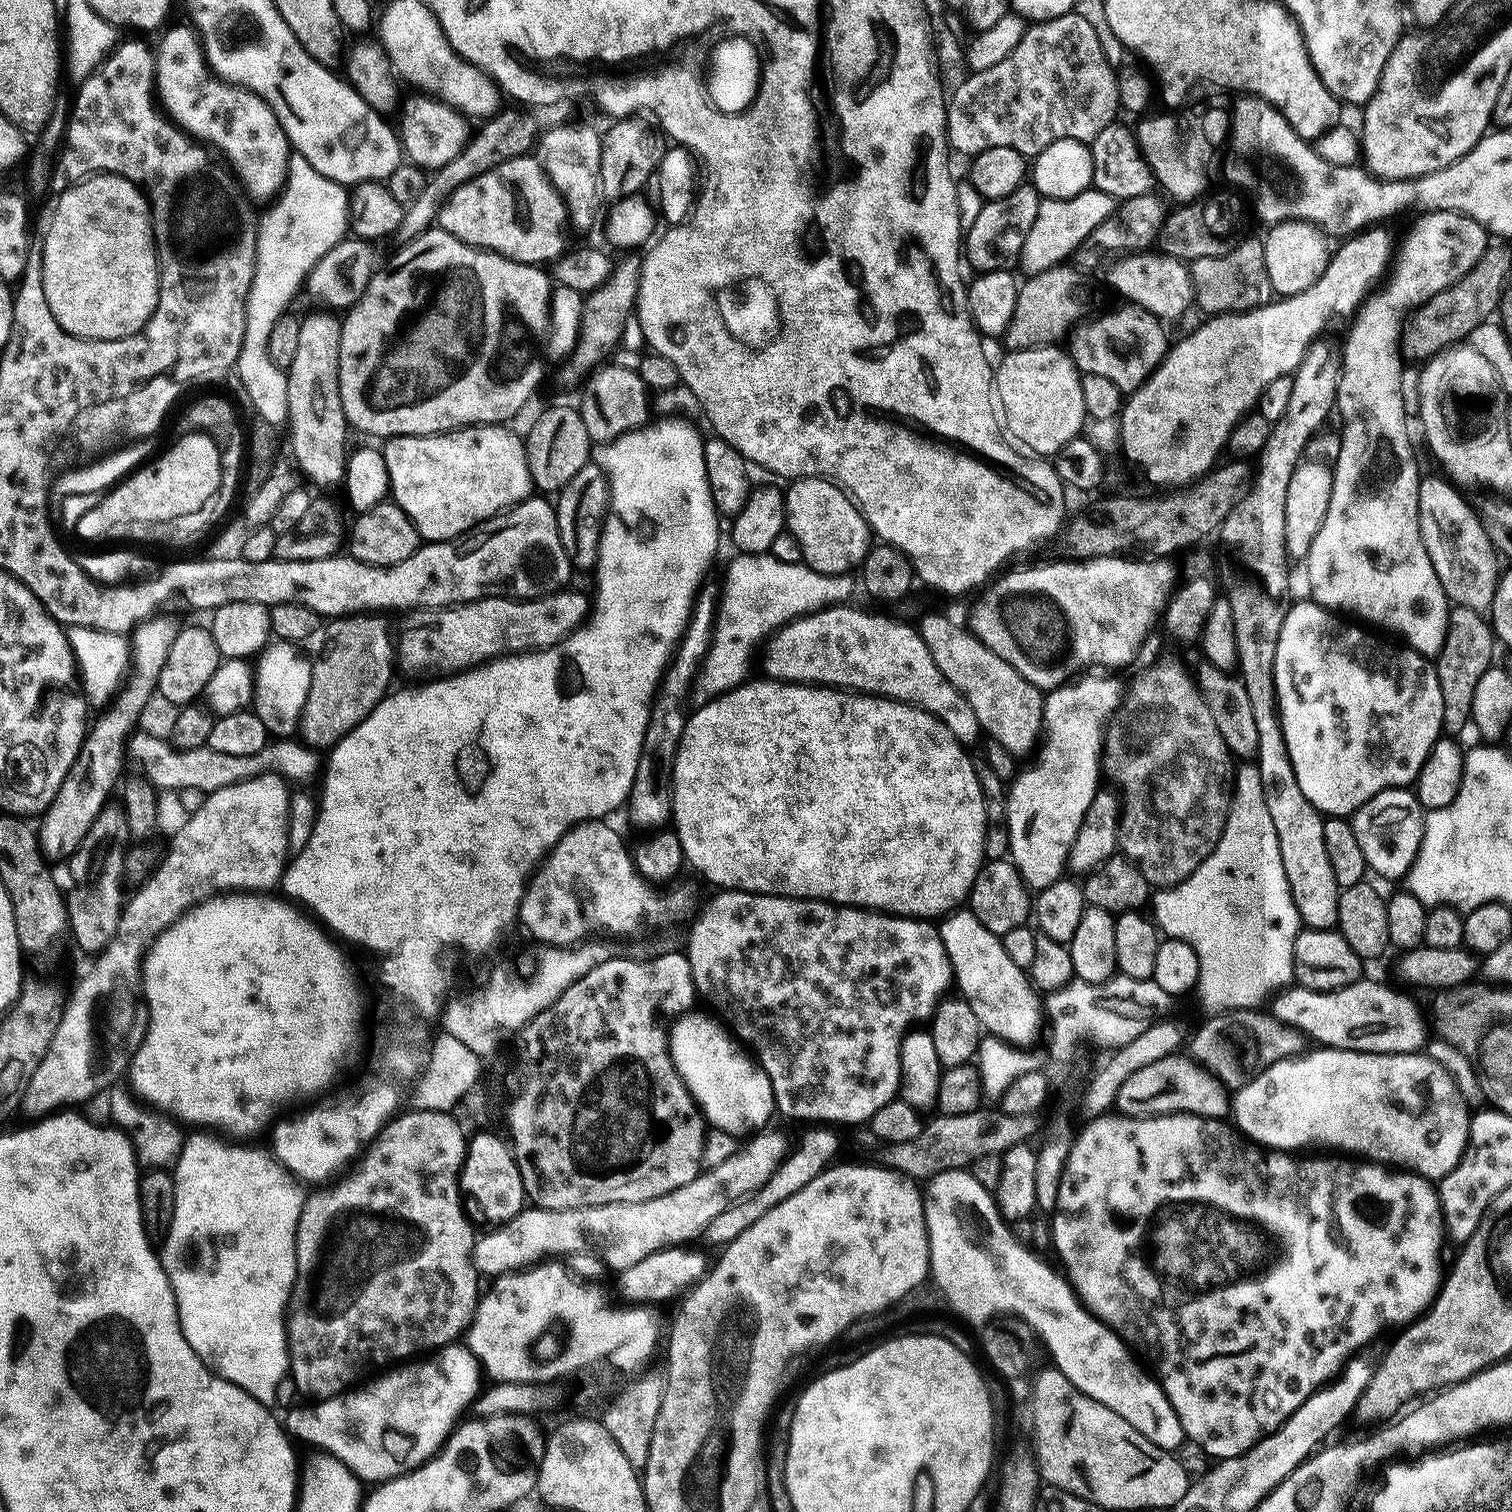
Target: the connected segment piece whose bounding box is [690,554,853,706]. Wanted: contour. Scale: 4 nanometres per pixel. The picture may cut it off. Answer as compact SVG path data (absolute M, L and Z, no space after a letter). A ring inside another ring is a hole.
M740 554L724 576L724 596L719 597L711 643L690 685L693 705L708 704L723 692L749 679L752 655L775 633L793 620L839 605L852 592L852 576L827 576L801 562L778 562L771 554Z

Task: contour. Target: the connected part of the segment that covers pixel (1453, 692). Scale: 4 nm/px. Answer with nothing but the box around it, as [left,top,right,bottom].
[1434,607,1498,737]

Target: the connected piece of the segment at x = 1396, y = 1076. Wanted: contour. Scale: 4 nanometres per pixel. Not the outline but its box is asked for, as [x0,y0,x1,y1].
[1230,1047,1470,1182]

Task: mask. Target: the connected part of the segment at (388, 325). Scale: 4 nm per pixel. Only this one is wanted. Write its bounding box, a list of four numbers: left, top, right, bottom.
[340,226,550,438]

